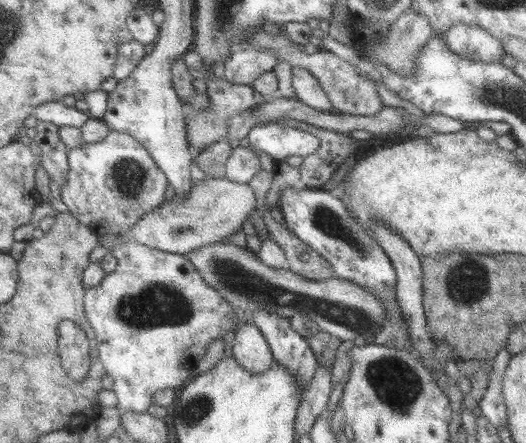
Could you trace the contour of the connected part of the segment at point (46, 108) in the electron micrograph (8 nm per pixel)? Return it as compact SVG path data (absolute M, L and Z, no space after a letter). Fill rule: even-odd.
M64 101L45 102L37 108L36 117L39 122L50 122L57 126L76 126L84 128L90 122L92 115L78 110L75 106L68 107Z

